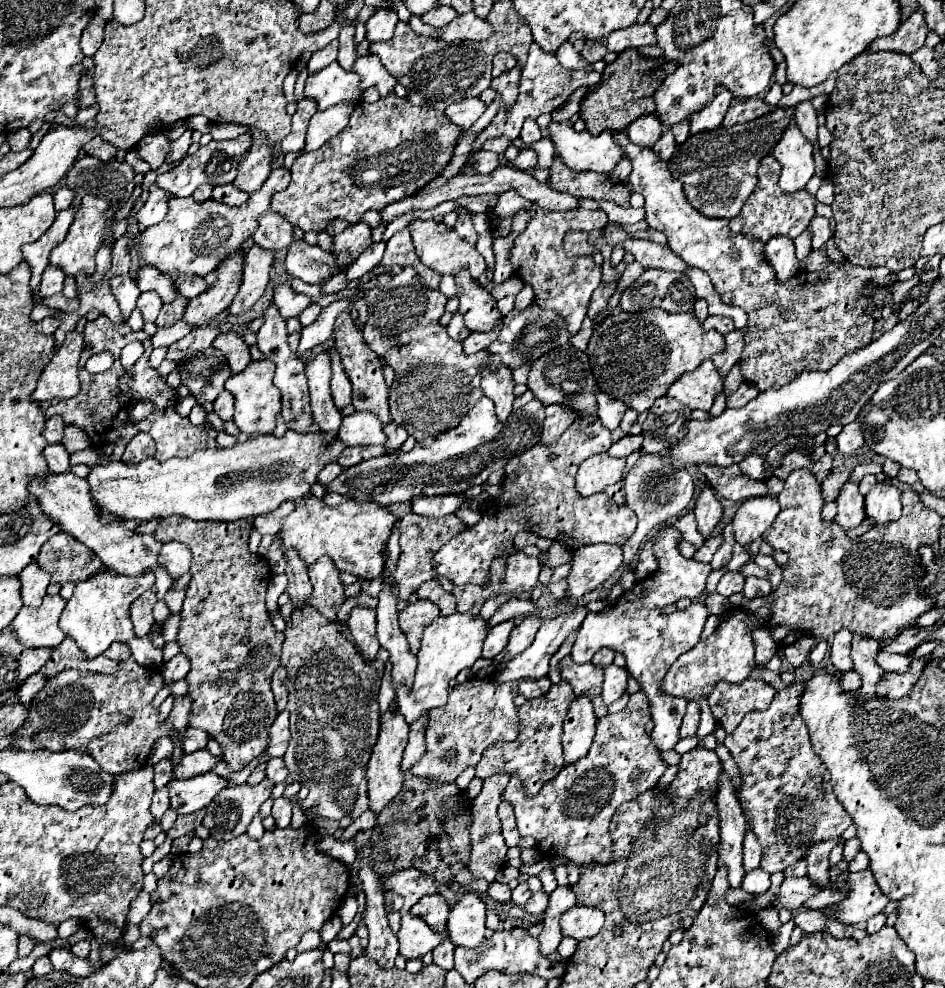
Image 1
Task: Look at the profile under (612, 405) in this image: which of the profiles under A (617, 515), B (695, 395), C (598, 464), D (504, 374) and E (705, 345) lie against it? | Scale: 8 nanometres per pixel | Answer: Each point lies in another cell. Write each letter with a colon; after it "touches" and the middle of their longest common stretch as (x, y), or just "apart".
A: touches (603, 424)
B: apart
C: apart
D: apart
E: touches (614, 397)

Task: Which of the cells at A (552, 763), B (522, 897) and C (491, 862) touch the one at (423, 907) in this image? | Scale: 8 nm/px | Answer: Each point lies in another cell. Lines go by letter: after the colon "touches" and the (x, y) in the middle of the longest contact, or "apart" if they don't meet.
A: apart
B: apart
C: apart

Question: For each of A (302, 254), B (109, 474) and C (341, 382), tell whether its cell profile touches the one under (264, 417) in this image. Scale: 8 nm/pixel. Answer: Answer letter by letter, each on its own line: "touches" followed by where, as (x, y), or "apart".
A: apart
B: touches (262, 434)
C: apart

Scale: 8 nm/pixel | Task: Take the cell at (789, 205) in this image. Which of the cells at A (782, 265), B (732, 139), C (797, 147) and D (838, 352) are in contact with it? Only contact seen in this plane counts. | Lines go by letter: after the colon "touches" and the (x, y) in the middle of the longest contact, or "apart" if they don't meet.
A: touches (778, 235)
B: touches (755, 186)
C: touches (779, 176)
D: touches (744, 233)

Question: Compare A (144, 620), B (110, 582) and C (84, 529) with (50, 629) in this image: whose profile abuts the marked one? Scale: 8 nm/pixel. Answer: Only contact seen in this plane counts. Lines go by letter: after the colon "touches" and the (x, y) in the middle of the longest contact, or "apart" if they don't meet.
A: apart
B: touches (58, 621)
C: apart

